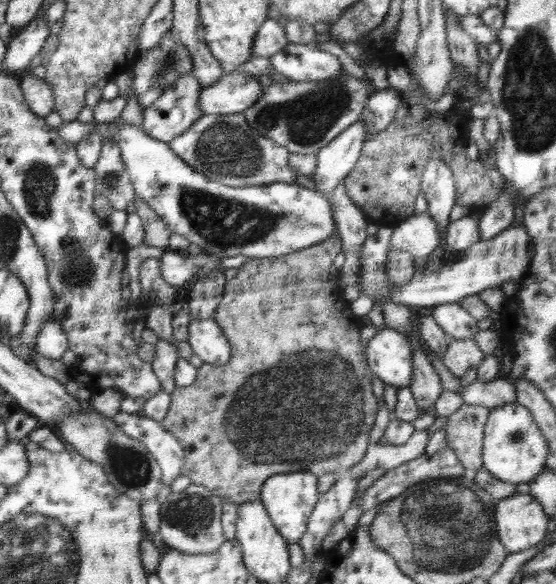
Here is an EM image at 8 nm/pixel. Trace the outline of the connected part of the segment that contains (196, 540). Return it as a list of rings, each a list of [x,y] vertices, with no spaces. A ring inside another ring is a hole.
[[[192,484],[183,492],[173,492],[160,503],[159,534],[168,546],[183,553],[212,553],[226,541],[222,526],[222,500],[205,486]]]

